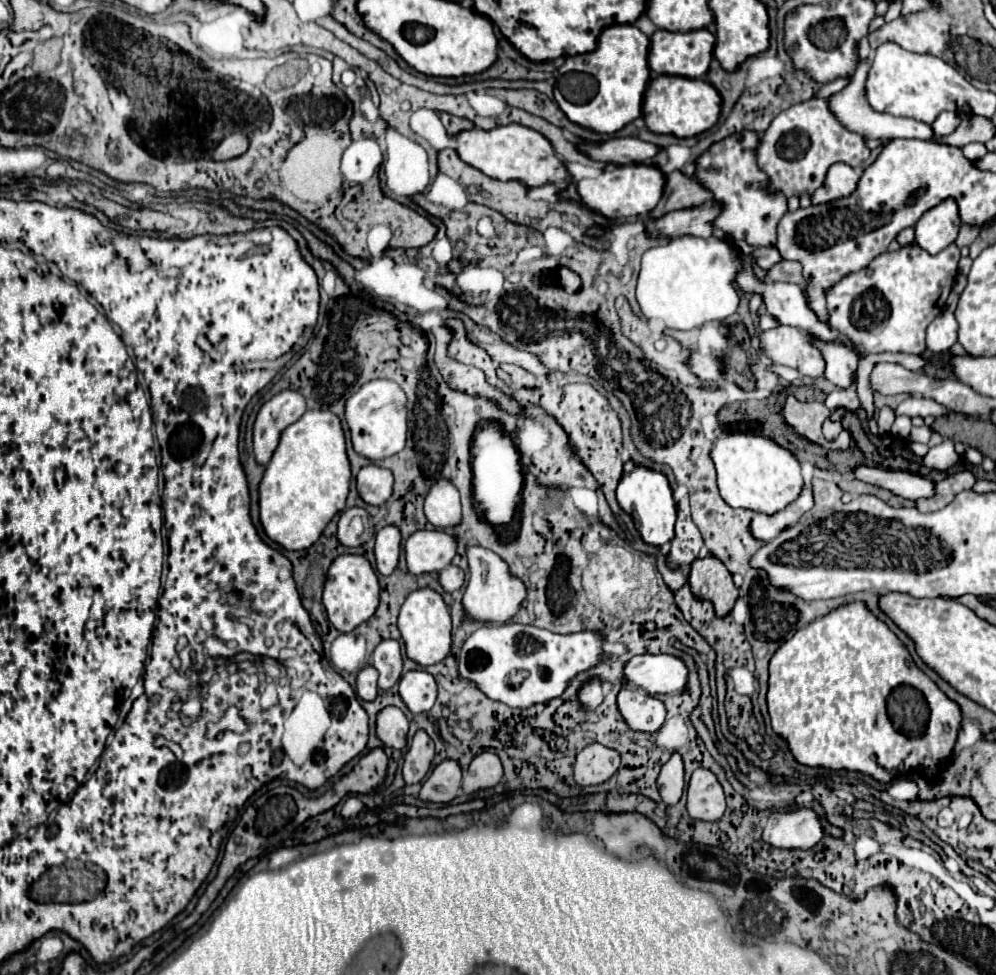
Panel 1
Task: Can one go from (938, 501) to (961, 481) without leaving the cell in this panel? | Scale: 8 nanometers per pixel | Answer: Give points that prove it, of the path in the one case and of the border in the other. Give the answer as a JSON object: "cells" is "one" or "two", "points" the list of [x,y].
{"cells":"one","points":[[946,486]]}

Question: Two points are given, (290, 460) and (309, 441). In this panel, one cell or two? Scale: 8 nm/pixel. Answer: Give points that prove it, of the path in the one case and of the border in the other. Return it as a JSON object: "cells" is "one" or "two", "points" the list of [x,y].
{"cells":"one","points":[[302,453]]}

